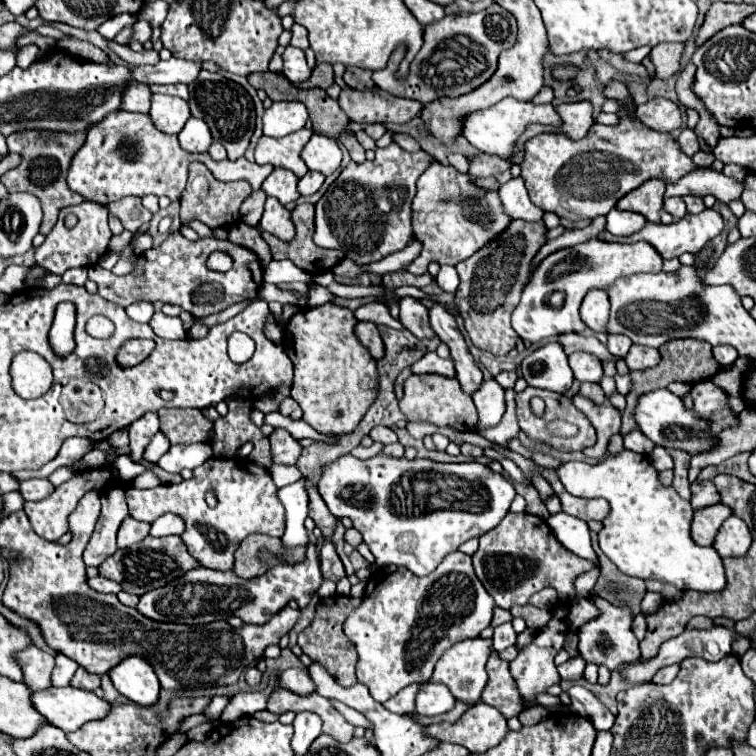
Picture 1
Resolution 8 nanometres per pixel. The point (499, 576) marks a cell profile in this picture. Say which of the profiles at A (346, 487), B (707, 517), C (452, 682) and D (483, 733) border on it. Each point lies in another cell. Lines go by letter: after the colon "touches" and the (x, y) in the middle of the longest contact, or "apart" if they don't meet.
A: touches (496, 525)
B: apart
C: apart
D: apart

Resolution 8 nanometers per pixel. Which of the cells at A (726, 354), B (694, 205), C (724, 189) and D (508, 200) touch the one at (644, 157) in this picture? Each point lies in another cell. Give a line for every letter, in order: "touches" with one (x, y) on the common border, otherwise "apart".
A: apart
B: apart
C: touches (682, 176)
D: touches (530, 196)

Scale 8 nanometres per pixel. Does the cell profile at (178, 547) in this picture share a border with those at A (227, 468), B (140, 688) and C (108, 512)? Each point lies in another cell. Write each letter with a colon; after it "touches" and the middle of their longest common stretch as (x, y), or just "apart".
A: touches (189, 551)
B: apart
C: touches (107, 557)

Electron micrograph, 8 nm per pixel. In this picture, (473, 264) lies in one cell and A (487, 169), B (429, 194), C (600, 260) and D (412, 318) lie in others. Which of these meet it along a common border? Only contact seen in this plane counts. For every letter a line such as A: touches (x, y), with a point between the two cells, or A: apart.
A: apart
B: touches (486, 242)
C: touches (518, 304)
D: apart

